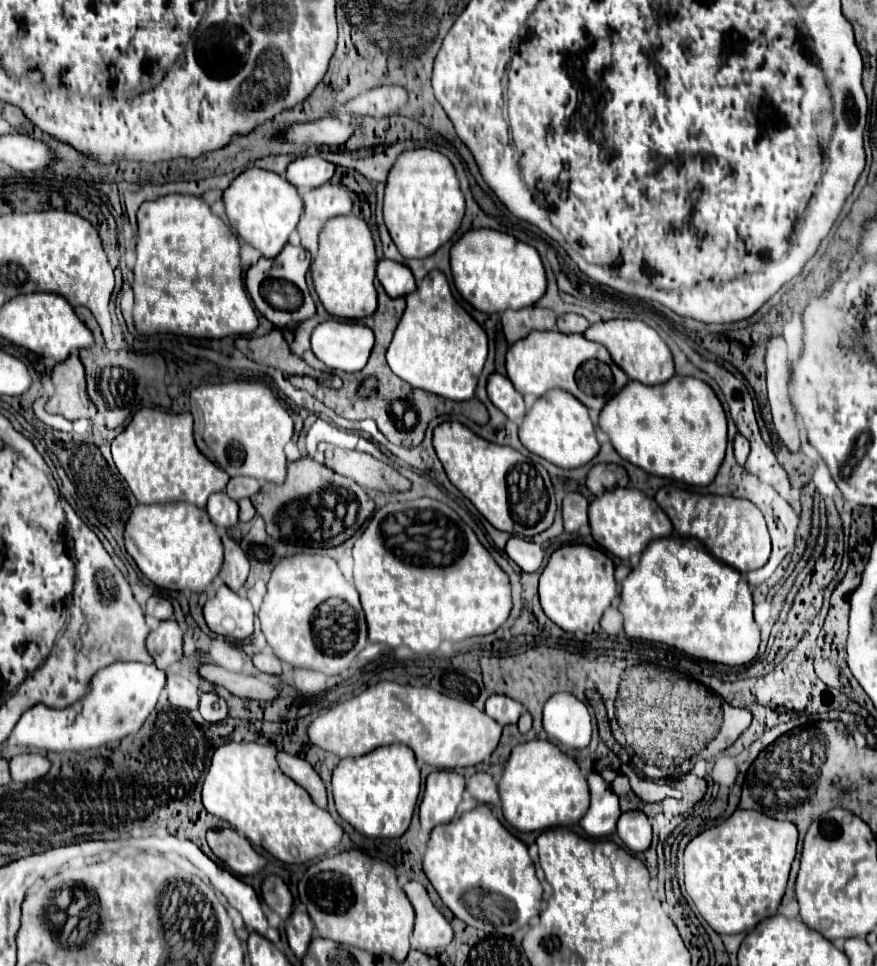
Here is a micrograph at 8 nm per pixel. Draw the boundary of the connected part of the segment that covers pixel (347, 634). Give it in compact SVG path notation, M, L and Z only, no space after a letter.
M326 555L284 557L272 571L258 619L274 655L292 667L340 675L368 645L368 629L356 589Z

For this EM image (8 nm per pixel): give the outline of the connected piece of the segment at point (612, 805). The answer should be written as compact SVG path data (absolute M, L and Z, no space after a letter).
M598 773L588 775L588 785L592 793L592 803L588 813L582 817L580 825L590 837L612 835L616 831L616 823L620 817L618 797Z

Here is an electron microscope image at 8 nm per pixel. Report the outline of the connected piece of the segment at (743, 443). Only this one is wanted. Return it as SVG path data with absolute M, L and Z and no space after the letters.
M736 433L736 437L734 437L734 455L736 455L736 461L738 461L740 465L744 465L748 453L750 453L750 443L748 443L748 439L744 439L740 433Z

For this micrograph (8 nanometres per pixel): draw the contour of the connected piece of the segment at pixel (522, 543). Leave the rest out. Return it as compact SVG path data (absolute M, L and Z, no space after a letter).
M510 537L504 551L526 573L536 571L542 565L544 551L542 551L540 545L536 545L532 541L526 541L526 539L520 539L520 537Z

